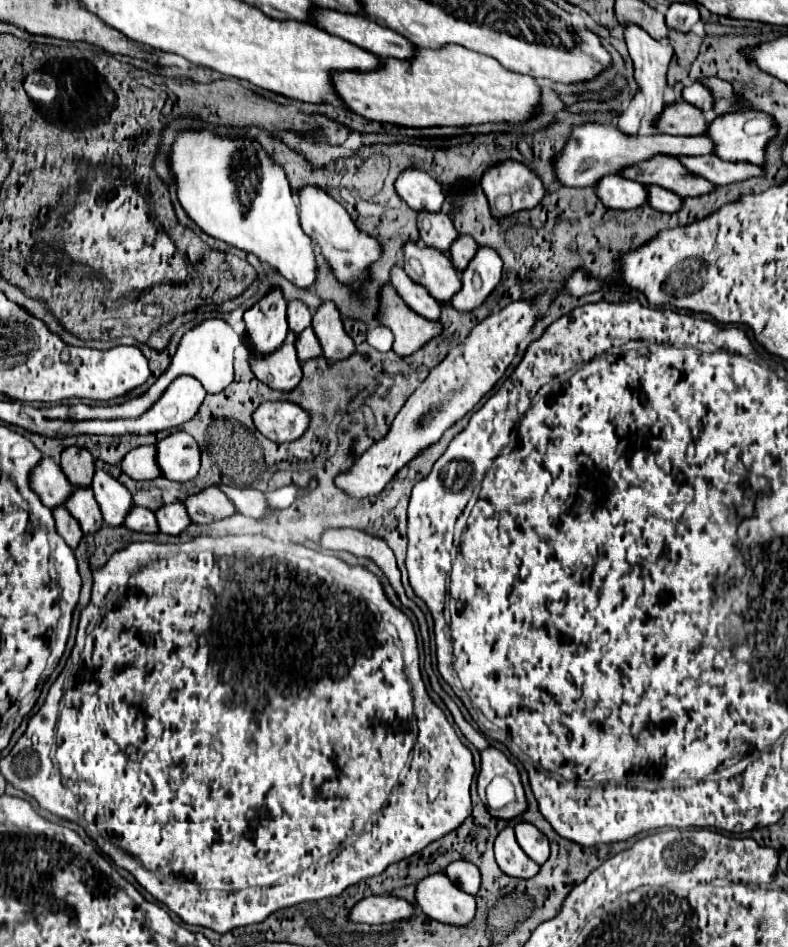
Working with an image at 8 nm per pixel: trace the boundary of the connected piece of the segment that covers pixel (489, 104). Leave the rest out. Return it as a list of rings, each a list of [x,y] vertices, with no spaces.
[[[442,45],[440,49],[414,47],[414,55],[408,59],[386,57],[380,69],[360,73],[344,71],[334,75],[334,87],[340,99],[354,113],[370,119],[404,127],[430,127],[430,125],[470,125],[486,121],[508,121],[518,123],[534,113],[540,101],[540,87],[528,75],[520,75],[502,67],[496,59],[468,51],[462,45]]]

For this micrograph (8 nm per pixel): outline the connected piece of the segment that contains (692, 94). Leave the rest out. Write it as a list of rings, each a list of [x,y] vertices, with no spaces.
[[[698,81],[688,85],[688,87],[684,87],[682,97],[684,97],[684,101],[688,101],[690,105],[694,105],[694,107],[698,107],[702,111],[708,111],[712,107],[712,95]]]

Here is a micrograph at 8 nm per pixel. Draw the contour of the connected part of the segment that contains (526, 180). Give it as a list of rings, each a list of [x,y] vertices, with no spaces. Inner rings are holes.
[[[500,161],[498,165],[488,167],[480,185],[492,207],[498,195],[510,195],[512,213],[536,207],[546,193],[542,179],[520,161]]]

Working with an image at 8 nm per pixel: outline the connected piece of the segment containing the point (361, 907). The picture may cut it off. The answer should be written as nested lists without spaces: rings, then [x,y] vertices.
[[[372,895],[358,901],[352,911],[348,913],[348,921],[352,923],[392,923],[400,921],[402,917],[412,917],[414,907],[408,905],[404,899],[394,895]]]

